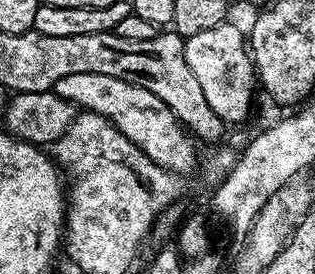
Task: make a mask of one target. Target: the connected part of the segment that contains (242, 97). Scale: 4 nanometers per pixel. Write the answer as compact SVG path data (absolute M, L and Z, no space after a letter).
M233 22L220 26L212 26L212 30L200 30L200 34L185 37L184 58L188 58L188 66L192 74L200 81L200 90L204 90L204 98L208 98L208 106L227 125L238 124L246 116L246 111L254 104L254 88L256 92L256 73L254 61L250 55L247 37Z

